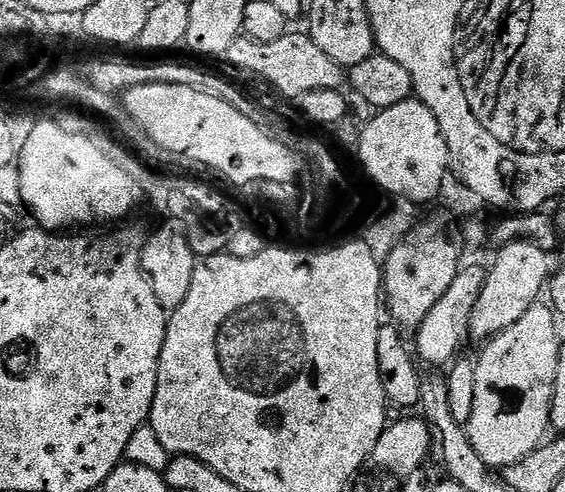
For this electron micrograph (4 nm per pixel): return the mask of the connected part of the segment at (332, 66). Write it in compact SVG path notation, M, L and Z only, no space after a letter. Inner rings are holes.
M288 31L273 43L261 43L252 37L241 35L233 39L225 61L239 69L248 69L259 77L264 77L283 97L303 98L315 91L342 90L345 85L345 70L342 65L333 63L317 43L306 32Z

